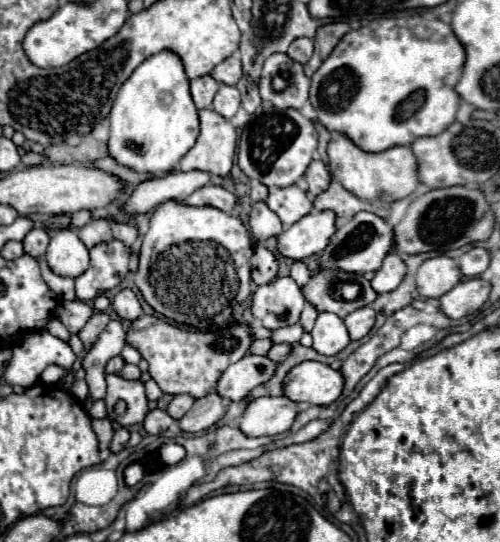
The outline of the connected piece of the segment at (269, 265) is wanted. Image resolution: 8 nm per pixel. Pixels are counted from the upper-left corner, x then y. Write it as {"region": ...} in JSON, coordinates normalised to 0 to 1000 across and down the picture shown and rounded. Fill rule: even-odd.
{"region":[[[512,456],[504,474],[504,518],[536,526],[556,507],[556,478],[532,456]]]}

